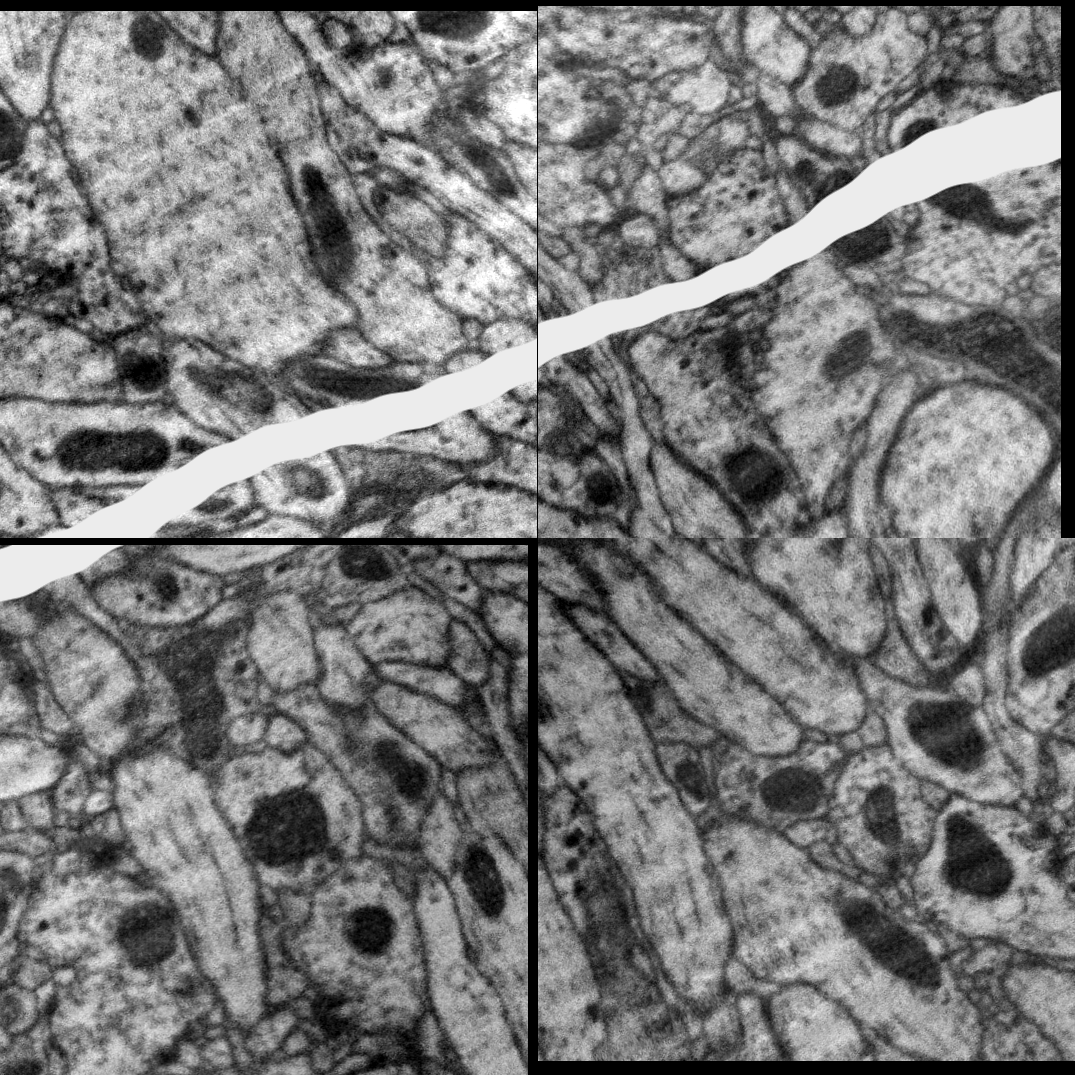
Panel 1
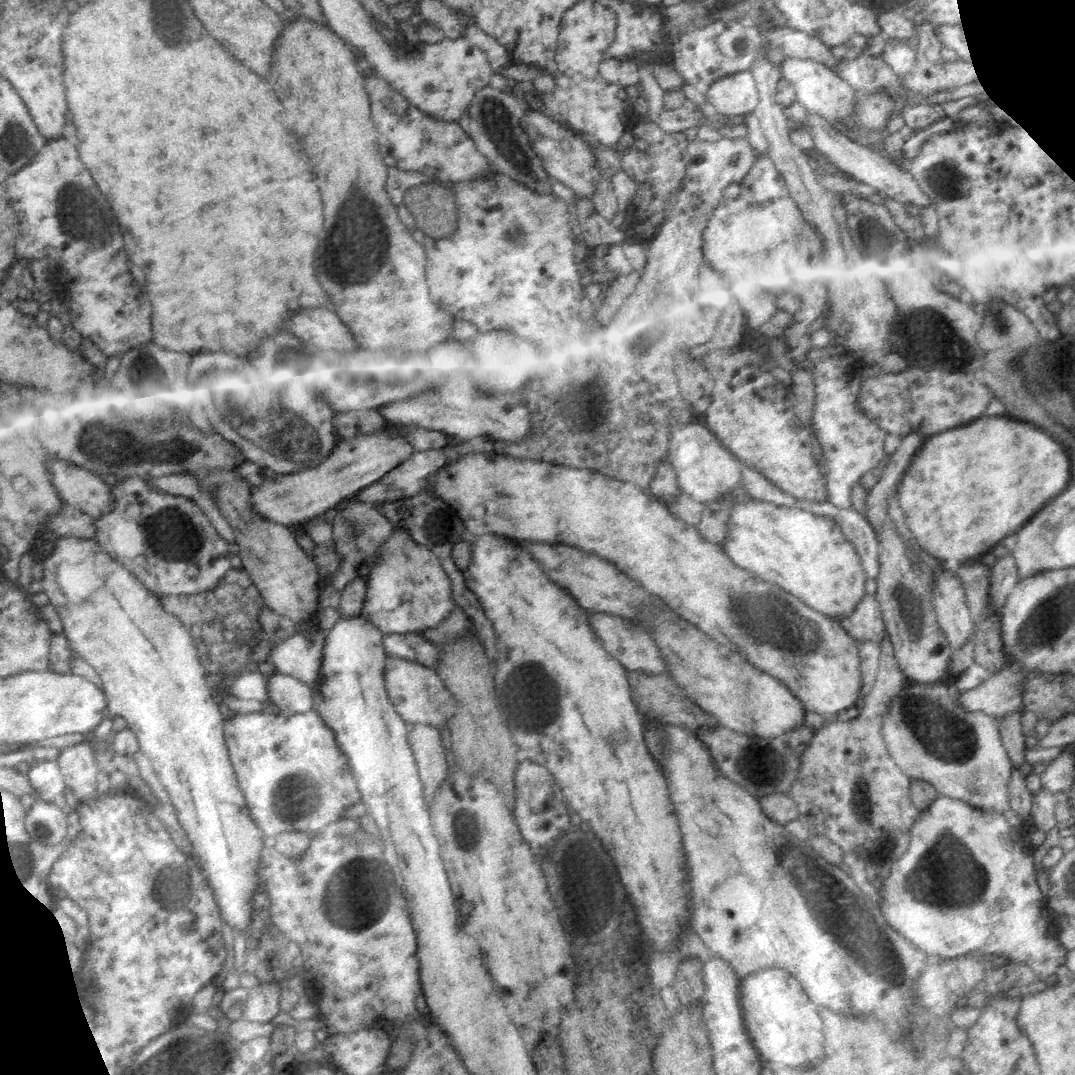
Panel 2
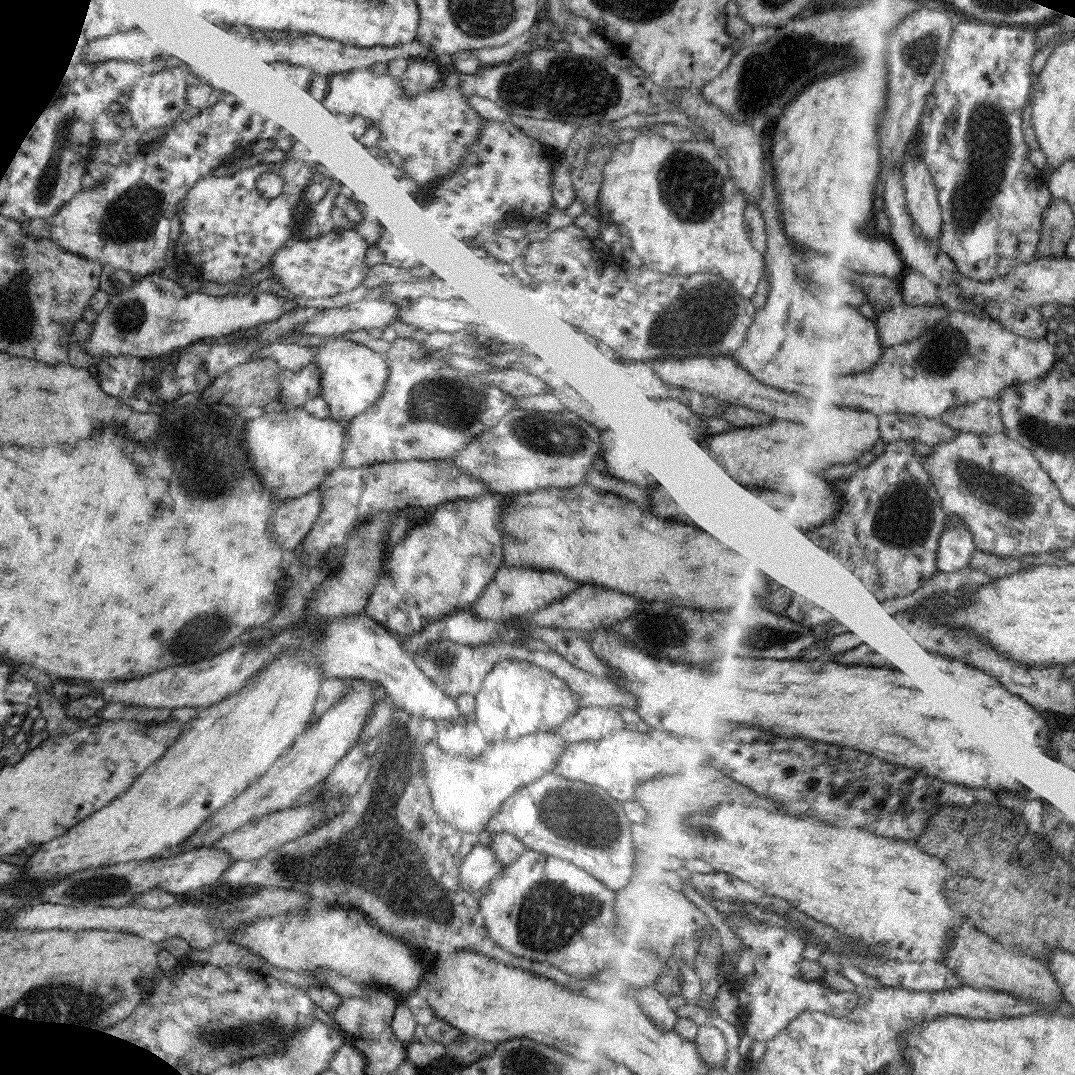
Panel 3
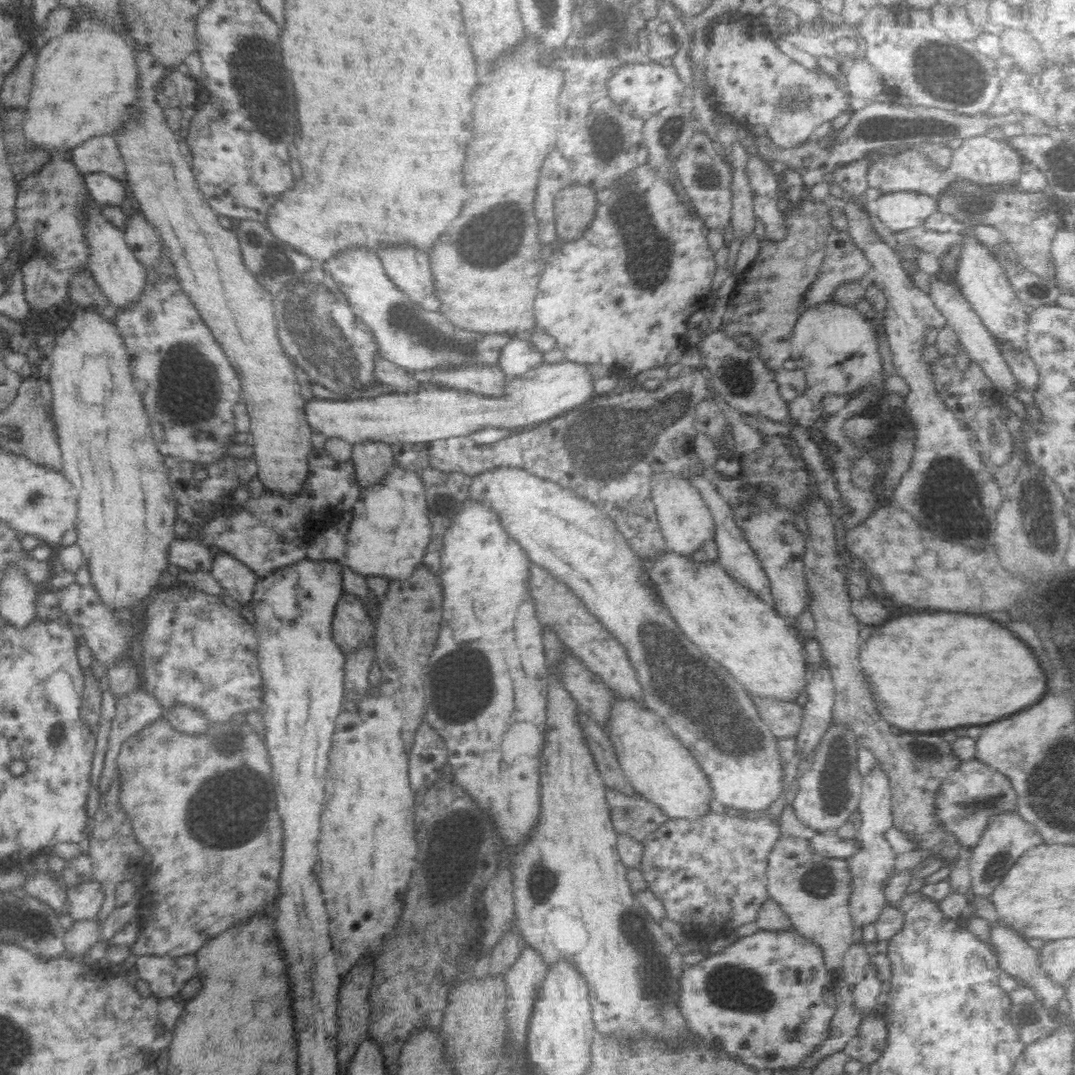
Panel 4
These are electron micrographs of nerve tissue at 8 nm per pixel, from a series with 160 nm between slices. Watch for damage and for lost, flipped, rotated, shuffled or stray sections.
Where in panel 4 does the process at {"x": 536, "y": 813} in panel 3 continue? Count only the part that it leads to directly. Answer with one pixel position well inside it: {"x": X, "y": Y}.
{"x": 268, "y": 532}

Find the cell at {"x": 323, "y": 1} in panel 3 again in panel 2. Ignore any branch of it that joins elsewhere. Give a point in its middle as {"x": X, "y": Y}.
{"x": 822, "y": 92}

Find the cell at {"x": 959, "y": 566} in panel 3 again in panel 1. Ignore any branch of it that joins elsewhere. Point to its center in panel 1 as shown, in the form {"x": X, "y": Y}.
{"x": 808, "y": 832}

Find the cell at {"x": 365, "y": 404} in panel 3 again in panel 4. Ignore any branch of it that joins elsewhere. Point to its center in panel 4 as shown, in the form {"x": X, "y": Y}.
{"x": 543, "y": 393}

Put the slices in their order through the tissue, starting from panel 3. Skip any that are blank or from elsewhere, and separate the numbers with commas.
3, 1, 2, 4

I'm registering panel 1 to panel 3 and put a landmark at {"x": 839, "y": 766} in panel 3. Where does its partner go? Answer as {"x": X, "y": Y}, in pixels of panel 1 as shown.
{"x": 620, "y": 914}

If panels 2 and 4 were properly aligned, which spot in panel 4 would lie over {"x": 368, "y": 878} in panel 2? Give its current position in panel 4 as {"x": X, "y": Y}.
{"x": 247, "y": 797}

